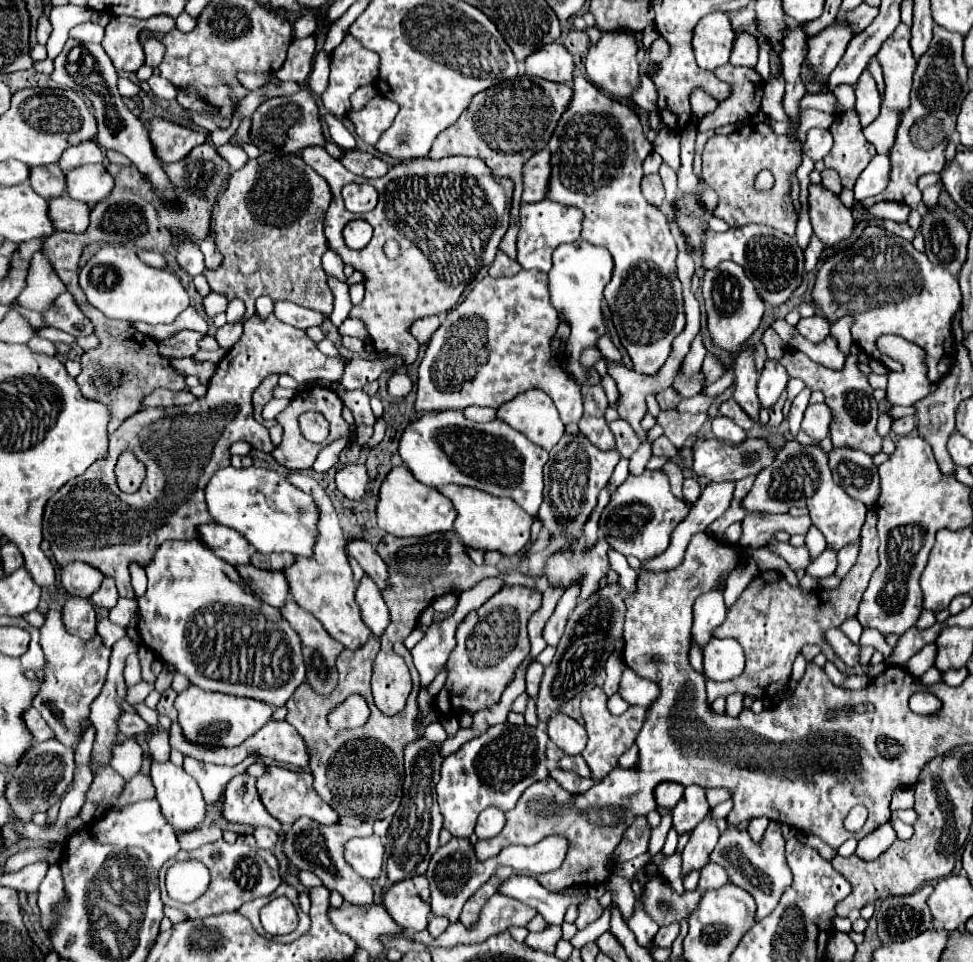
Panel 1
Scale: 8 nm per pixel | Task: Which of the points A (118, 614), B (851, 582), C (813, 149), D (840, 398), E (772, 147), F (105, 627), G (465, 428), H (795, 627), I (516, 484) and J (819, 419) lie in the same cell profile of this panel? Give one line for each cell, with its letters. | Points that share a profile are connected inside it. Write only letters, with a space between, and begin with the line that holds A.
A
B H
C
D
E
F
G I
J

